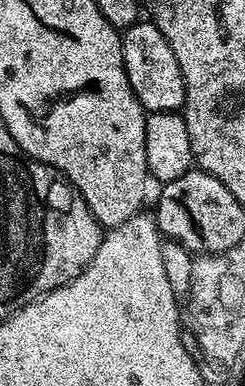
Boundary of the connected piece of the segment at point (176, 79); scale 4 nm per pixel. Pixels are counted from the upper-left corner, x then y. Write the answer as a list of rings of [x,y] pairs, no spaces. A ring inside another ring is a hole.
[[[143,18],[138,24],[125,29],[122,38],[123,69],[141,106],[148,113],[179,112],[185,102],[185,82],[177,54],[173,54],[173,46],[169,46],[165,34],[161,34],[159,27],[150,19]]]

